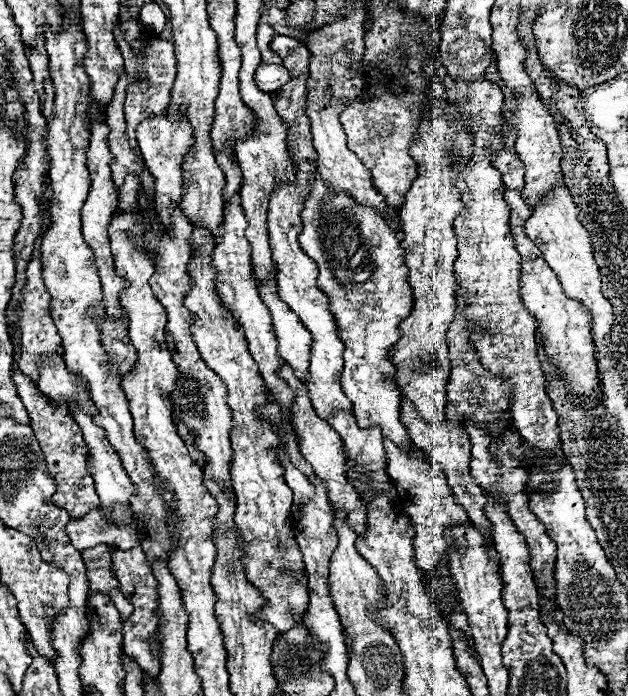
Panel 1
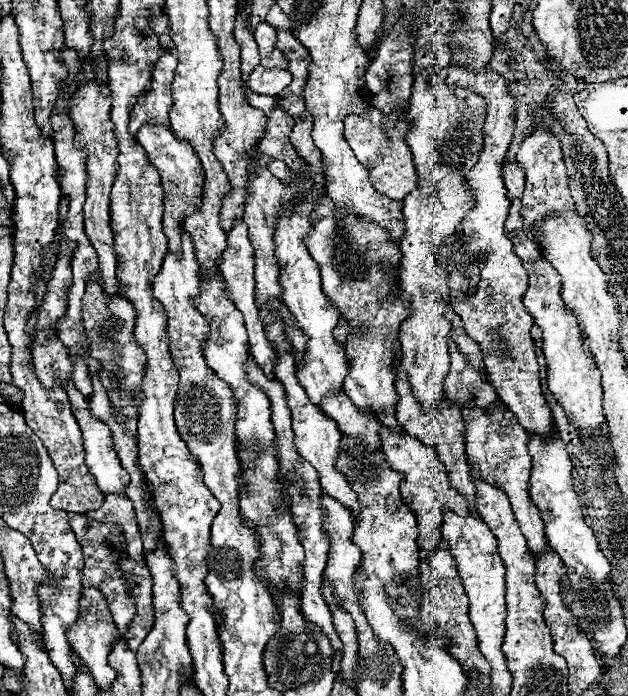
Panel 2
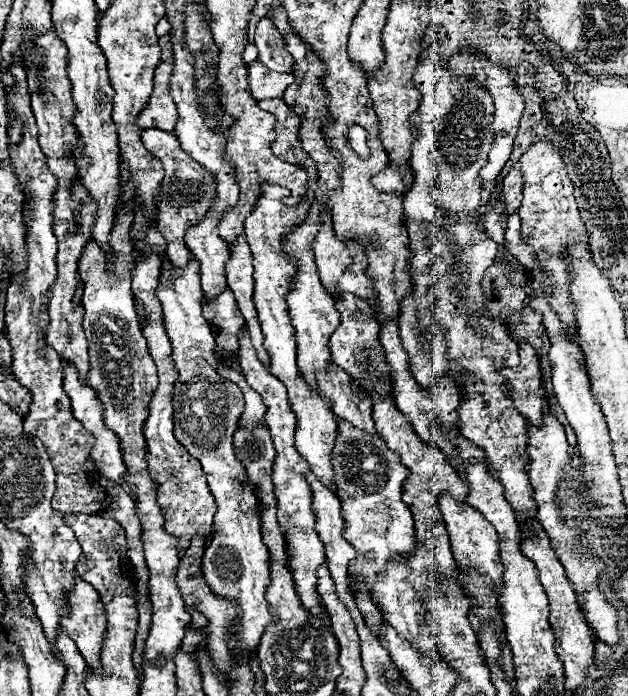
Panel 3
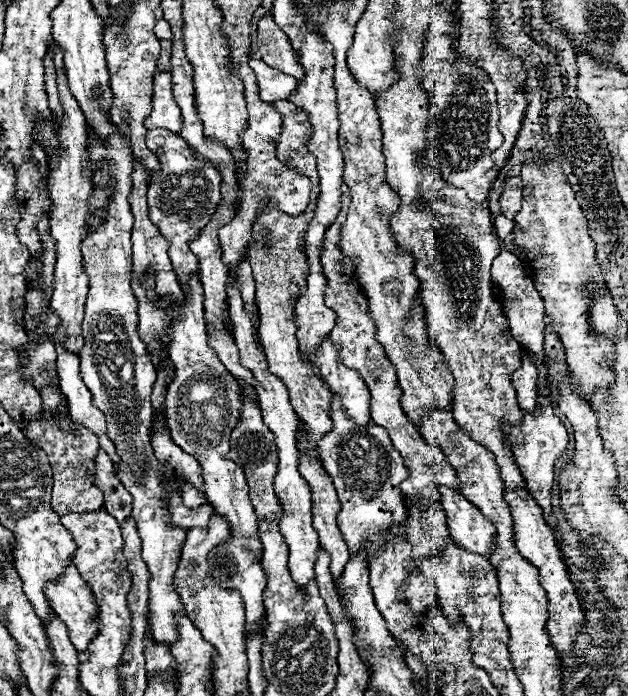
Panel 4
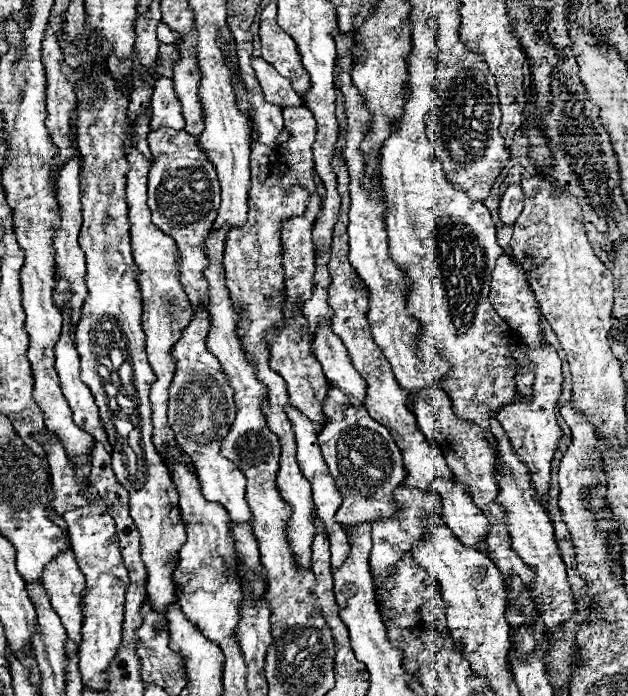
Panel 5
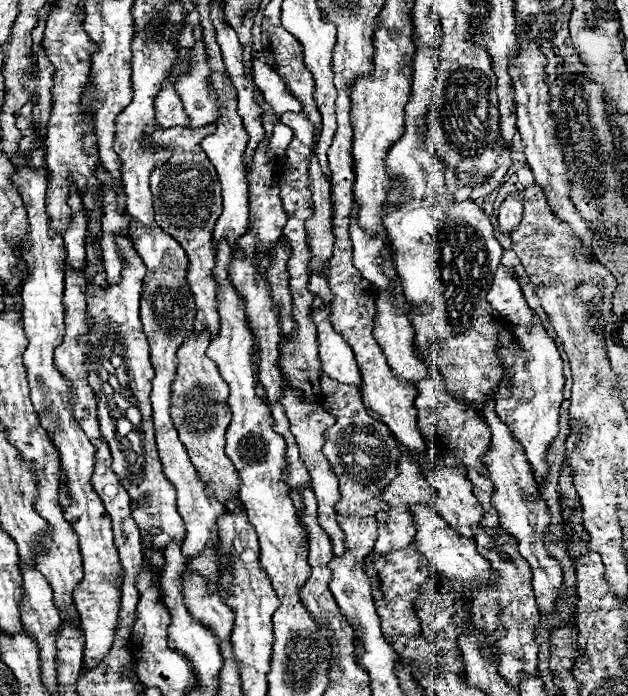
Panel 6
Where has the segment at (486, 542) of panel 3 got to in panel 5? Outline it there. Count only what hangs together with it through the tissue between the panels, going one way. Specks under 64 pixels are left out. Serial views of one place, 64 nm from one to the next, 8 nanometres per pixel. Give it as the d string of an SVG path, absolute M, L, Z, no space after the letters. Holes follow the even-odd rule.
M434 480L434 488L442 498L444 524L454 532L454 536L468 548L480 550L480 542L486 538L490 524L480 508L466 494L464 484Z

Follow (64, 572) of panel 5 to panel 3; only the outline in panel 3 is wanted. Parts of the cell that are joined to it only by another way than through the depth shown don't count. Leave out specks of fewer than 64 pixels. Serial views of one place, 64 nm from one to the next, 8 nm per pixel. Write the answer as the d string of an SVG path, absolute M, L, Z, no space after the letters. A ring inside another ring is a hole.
M76 576L76 588L70 592L70 616L60 622L64 632L76 642L80 654L96 676L104 676L100 652L106 636L106 612L98 592Z

